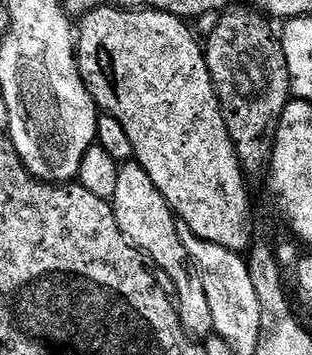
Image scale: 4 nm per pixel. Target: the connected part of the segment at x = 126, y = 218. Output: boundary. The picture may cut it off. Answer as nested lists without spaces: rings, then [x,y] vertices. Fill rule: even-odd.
[[[126,162],[119,167],[112,207],[122,233],[145,253],[149,263],[164,274],[168,274],[173,295],[176,297],[176,317],[178,316],[179,322],[190,331],[187,333],[194,338],[210,336],[214,329],[212,312],[208,310],[208,300],[204,298],[204,290],[199,283],[196,283],[190,255],[178,234],[176,218],[170,212],[166,200],[156,190],[152,178],[148,178],[148,174],[138,163]]]

